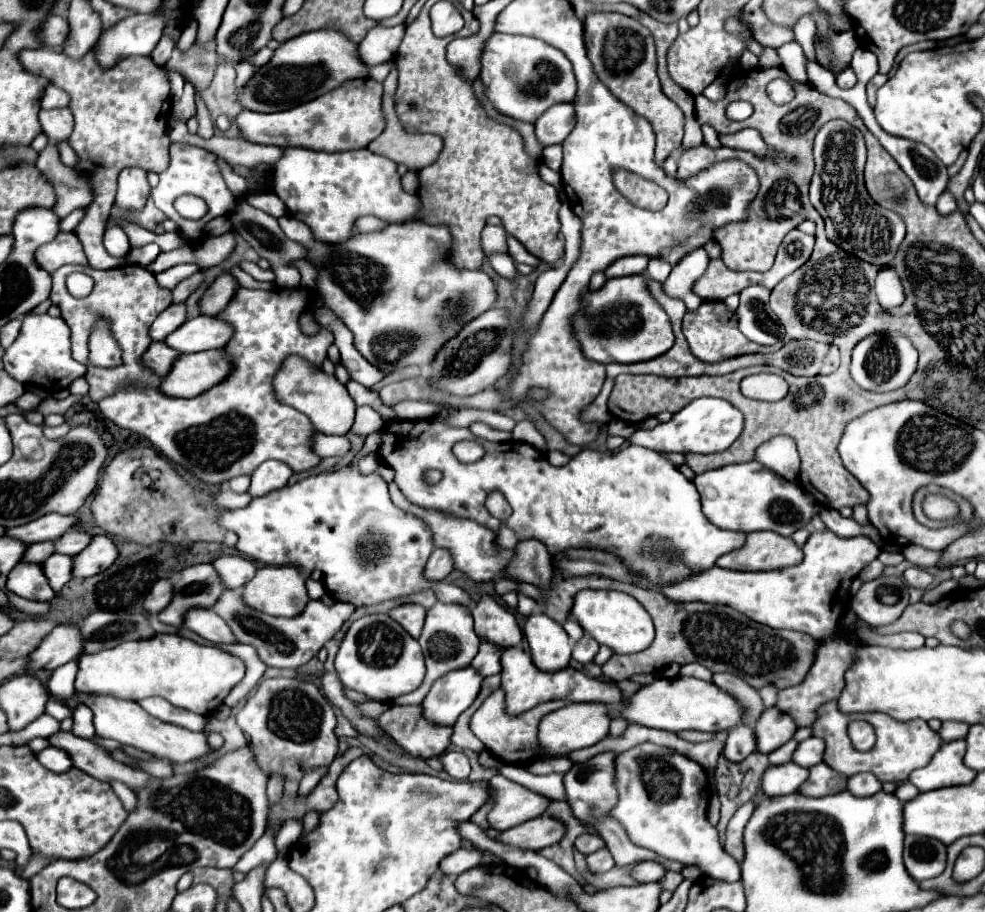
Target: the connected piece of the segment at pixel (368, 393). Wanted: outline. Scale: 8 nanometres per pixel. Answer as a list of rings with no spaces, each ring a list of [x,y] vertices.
[[[350,380],[350,382],[346,384],[346,388],[348,388],[348,394],[352,396],[352,400],[356,402],[356,406],[370,406],[370,408],[374,408],[376,412],[380,412],[380,416],[384,418],[386,424],[392,422],[392,420],[396,420],[396,414],[392,414],[392,410],[386,408],[386,406],[380,402],[380,396],[378,396],[376,390],[366,388],[366,386],[362,386],[362,384],[354,382],[354,380]]]

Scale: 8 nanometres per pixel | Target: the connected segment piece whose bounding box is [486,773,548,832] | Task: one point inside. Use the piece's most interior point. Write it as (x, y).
(513, 804)

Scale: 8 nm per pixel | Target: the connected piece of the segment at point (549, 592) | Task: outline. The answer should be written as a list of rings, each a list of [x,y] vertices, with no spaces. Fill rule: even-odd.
[[[590,574],[590,576],[572,576],[554,582],[550,588],[540,590],[540,610],[548,616],[552,616],[556,622],[564,624],[568,620],[568,614],[574,604],[574,596],[584,588],[602,588],[602,590],[620,590],[630,596],[634,596],[652,616],[656,626],[656,638],[648,650],[638,652],[636,656],[618,656],[614,654],[604,666],[602,674],[612,678],[614,682],[622,682],[630,678],[632,674],[640,672],[656,672],[664,664],[692,664],[698,662],[706,666],[710,672],[730,672],[738,678],[742,678],[752,688],[760,690],[762,686],[774,684],[778,690],[790,688],[800,684],[808,670],[814,664],[816,650],[820,646],[820,640],[792,630],[774,630],[768,626],[762,626],[744,614],[736,612],[730,606],[720,604],[706,604],[706,602],[672,602],[660,592],[640,588],[636,584],[612,580],[608,576]]]

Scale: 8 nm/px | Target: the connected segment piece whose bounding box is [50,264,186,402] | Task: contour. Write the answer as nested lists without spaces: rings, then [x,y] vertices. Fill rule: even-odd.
[[[124,264],[118,268],[110,268],[110,270],[96,270],[90,266],[62,266],[60,270],[56,270],[52,274],[52,280],[54,280],[54,286],[50,292],[50,300],[52,300],[52,304],[56,304],[60,308],[62,318],[66,320],[66,324],[72,330],[74,360],[88,366],[86,380],[90,384],[90,392],[88,392],[90,398],[94,402],[100,402],[102,398],[116,394],[116,390],[120,390],[122,386],[158,388],[162,378],[152,374],[148,368],[144,368],[140,364],[140,356],[148,350],[152,340],[164,340],[168,334],[172,334],[178,326],[182,326],[186,322],[184,304],[172,304],[170,290],[160,288],[156,284],[156,278],[152,272],[144,270],[142,266],[132,266],[132,264]],[[72,272],[84,272],[94,280],[94,290],[86,298],[74,298],[66,290],[66,276]],[[100,318],[108,320],[112,336],[118,342],[118,346],[122,348],[122,364],[118,368],[98,368],[88,362],[88,336],[92,334],[92,328],[96,326],[96,322]],[[148,328],[150,328],[150,336],[148,336]]]

